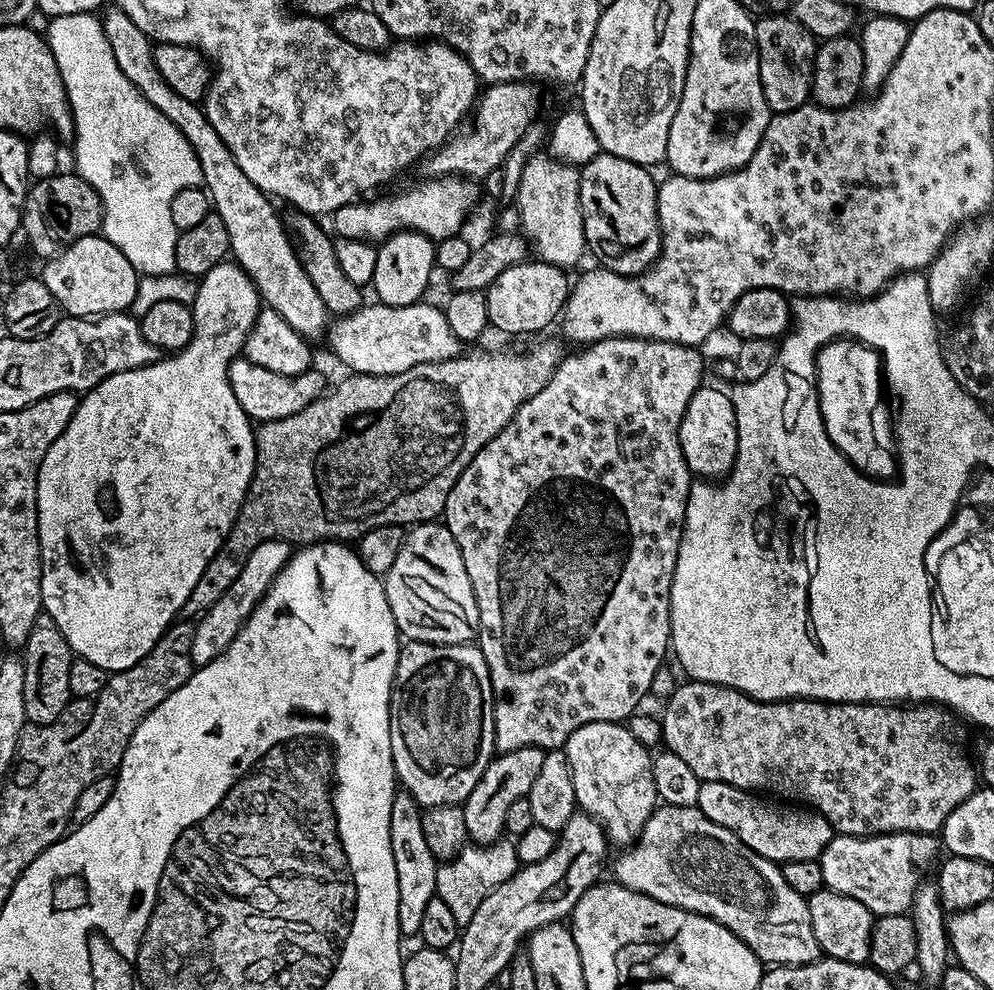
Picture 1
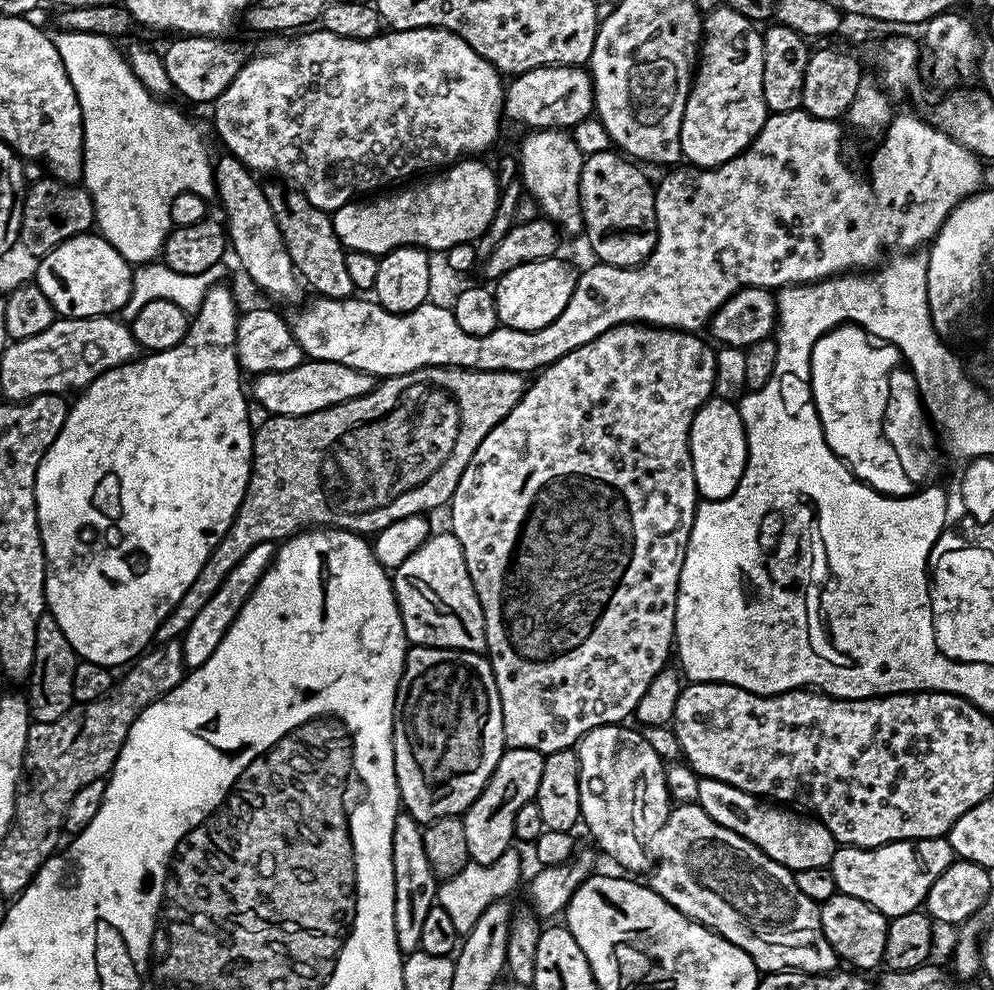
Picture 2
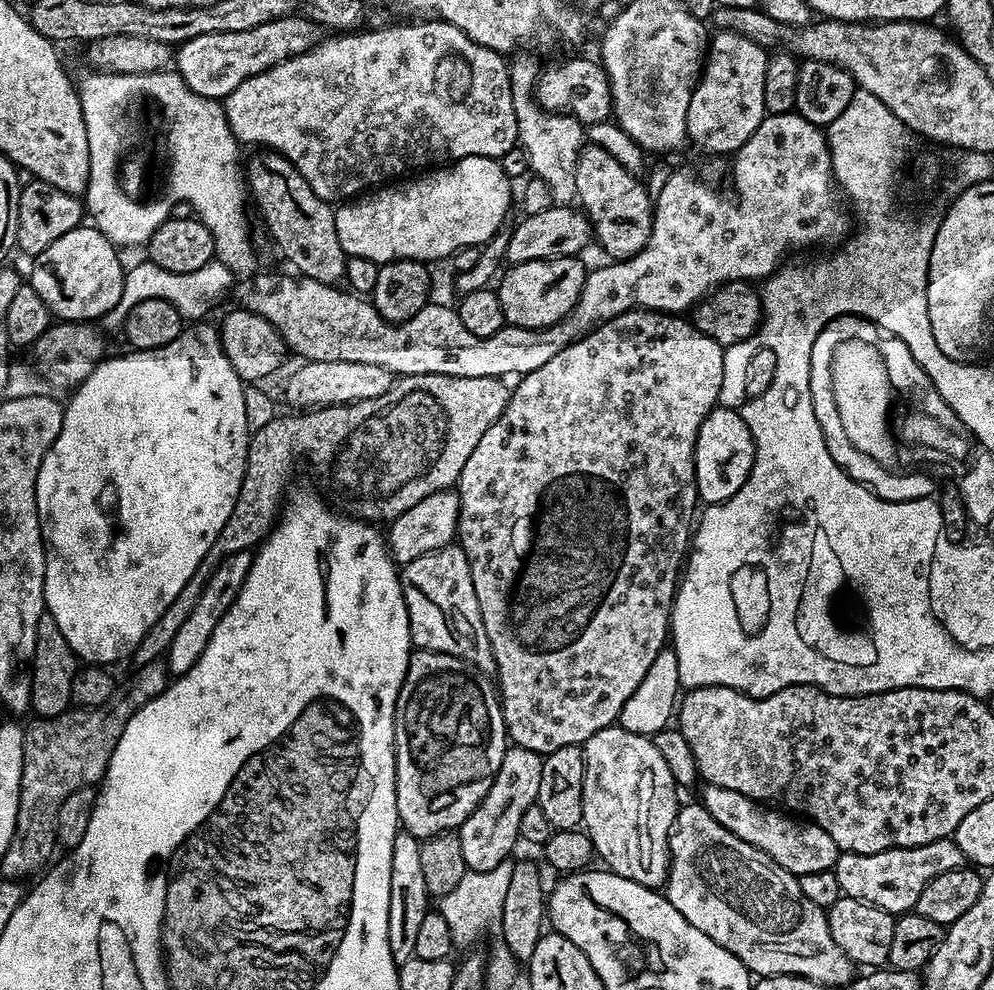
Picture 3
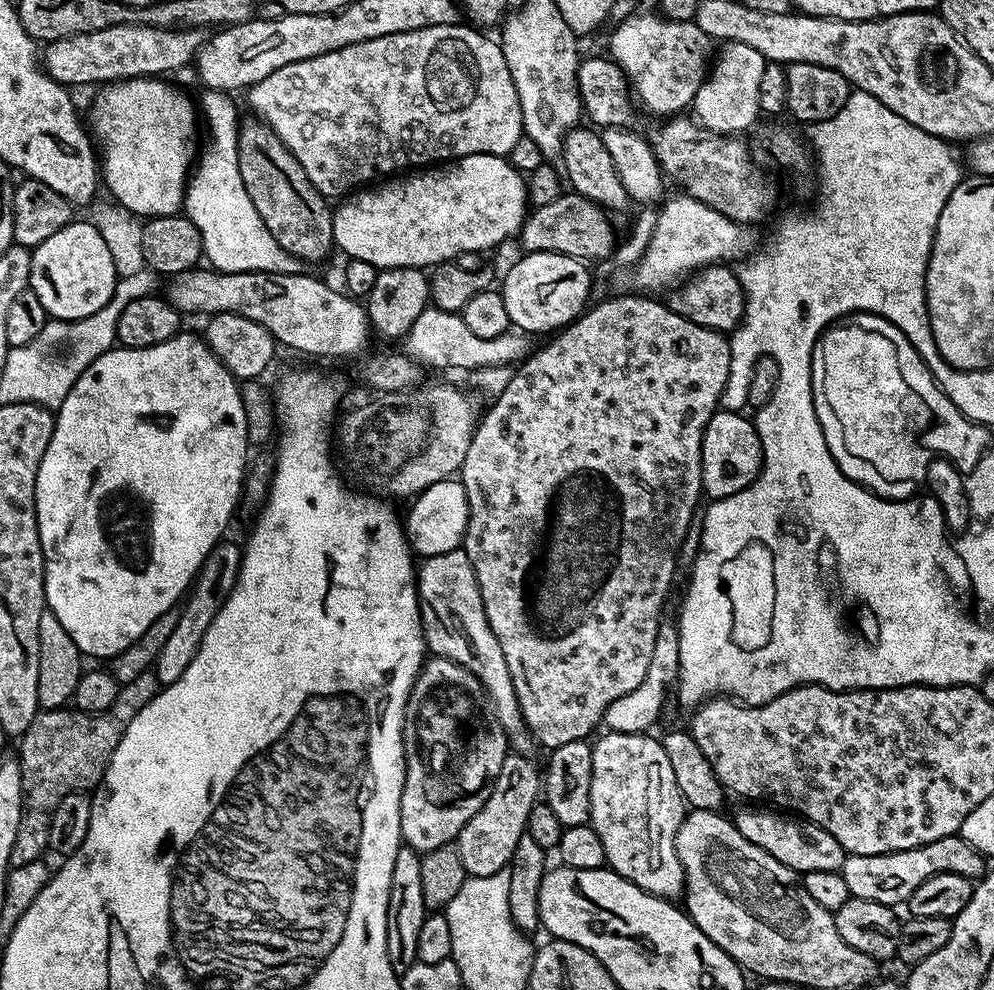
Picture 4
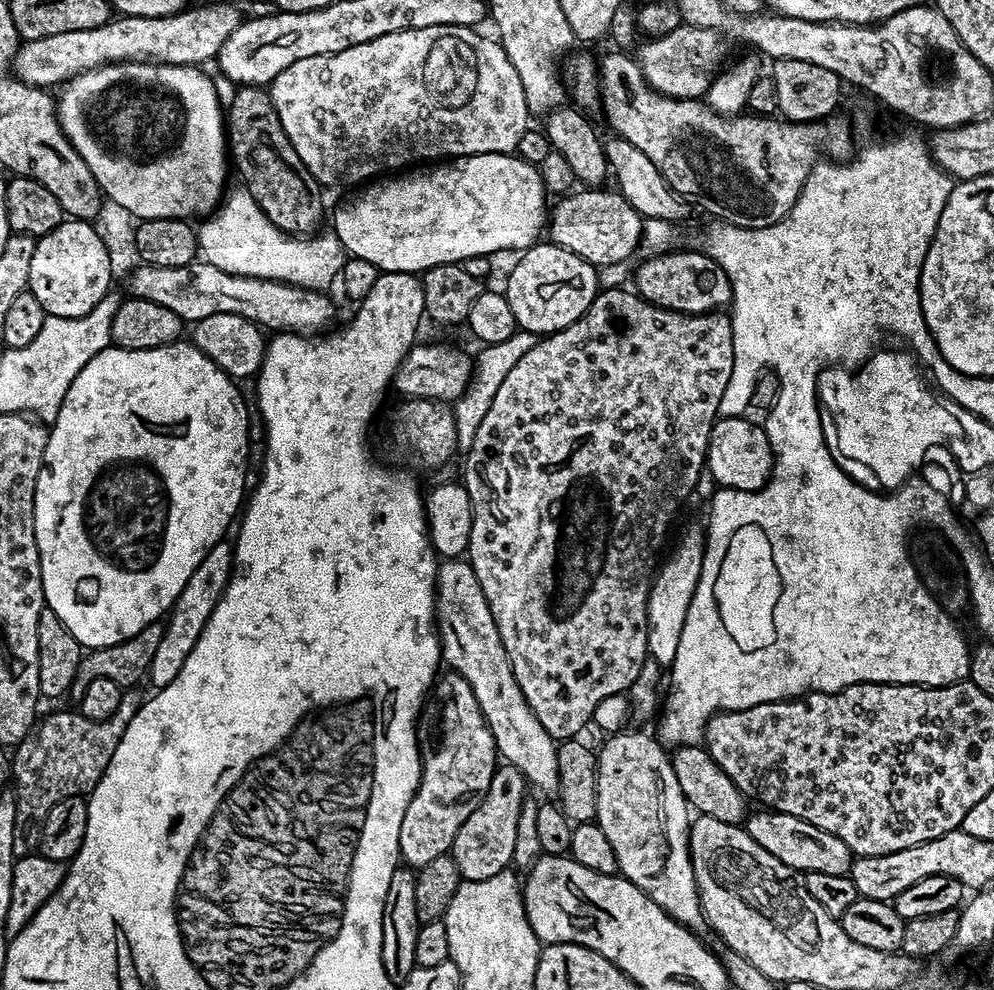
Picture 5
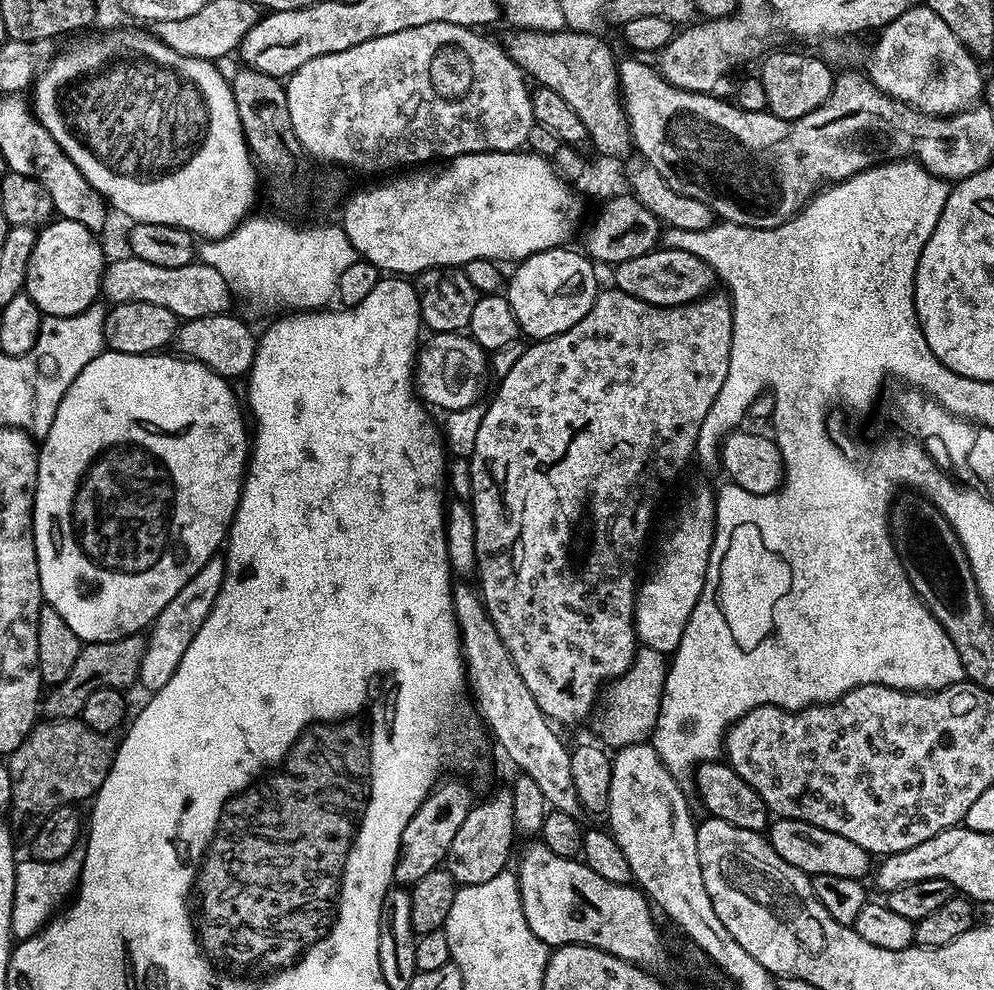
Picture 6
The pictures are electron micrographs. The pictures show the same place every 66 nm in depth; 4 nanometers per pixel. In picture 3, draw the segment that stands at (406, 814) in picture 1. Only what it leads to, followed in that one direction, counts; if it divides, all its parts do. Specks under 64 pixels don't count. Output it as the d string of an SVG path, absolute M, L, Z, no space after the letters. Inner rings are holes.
M400 830L394 838L394 850L390 858L390 914L388 915L388 937L390 954L397 966L405 964L416 955L414 941L418 925L430 911L430 897L422 874L421 841L414 834Z

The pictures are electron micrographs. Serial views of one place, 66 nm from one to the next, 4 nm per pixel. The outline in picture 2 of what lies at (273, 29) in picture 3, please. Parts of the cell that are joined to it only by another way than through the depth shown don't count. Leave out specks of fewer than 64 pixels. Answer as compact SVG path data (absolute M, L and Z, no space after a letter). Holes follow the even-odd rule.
M180 34L173 40L176 41L162 52L166 74L170 74L173 89L196 104L211 105L222 94L222 90L230 86L238 70L246 63L246 56L234 45L227 44L229 41L224 38Z

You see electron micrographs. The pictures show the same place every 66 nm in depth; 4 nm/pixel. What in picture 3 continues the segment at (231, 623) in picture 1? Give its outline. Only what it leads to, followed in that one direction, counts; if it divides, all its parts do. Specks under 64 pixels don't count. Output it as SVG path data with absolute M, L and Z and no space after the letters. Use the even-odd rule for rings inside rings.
M251 551L230 554L214 570L214 574L206 584L202 598L198 598L198 606L194 606L194 614L190 614L190 618L186 618L186 622L178 630L174 642L170 642L168 647L166 663L168 671L173 677L185 676L190 670L190 666L194 666L194 662L198 662L198 658L202 658L202 650L206 650L206 646L210 642L210 634L214 634L214 626L218 626L222 614L226 614L226 610L230 610L234 598L242 590L242 582L246 578L246 574L250 574L252 557Z

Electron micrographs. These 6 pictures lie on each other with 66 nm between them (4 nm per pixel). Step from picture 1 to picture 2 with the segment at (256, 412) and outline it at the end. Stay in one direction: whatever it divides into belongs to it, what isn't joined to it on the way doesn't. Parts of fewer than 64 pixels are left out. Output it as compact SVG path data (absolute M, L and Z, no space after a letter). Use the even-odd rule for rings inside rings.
M305 359L304 363L285 372L262 372L250 384L250 396L257 400L268 416L305 416L318 410L326 410L335 404L358 398L375 388L377 377L342 366L338 362Z

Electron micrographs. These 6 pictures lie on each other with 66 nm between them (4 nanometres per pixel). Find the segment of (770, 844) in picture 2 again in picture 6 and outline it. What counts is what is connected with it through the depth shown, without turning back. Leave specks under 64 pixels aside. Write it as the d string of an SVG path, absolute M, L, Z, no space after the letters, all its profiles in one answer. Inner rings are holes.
M773 819L767 829L766 839L778 854L778 858L790 862L790 866L794 866L798 870L807 872L809 877L821 876L822 874L838 874L838 878L854 878L863 881L865 879L864 875L867 872L869 875L874 864L873 857L869 852L862 850L862 846L854 846L854 842L850 842L850 838L842 838L842 834L830 834L830 830L822 830L822 826L810 826L801 820Z

